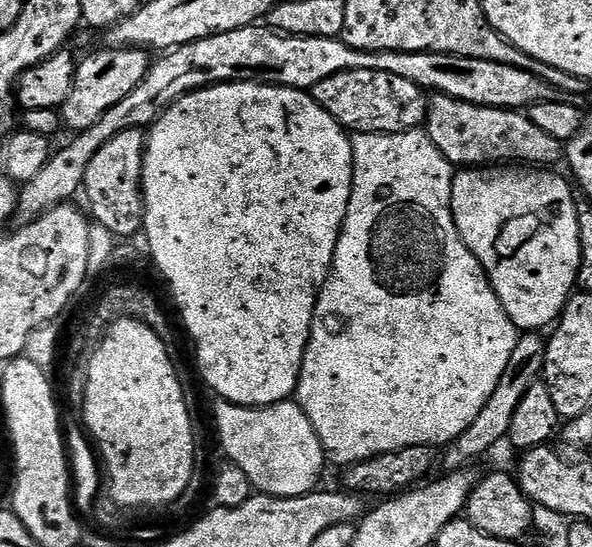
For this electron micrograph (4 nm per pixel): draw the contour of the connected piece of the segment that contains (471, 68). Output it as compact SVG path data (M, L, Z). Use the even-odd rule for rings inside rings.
M268 25L231 29L231 33L203 37L154 58L143 81L139 81L139 85L135 85L135 89L131 89L131 93L127 93L119 105L111 105L111 109L107 109L107 113L103 113L103 117L99 117L91 129L76 132L72 136L73 140L62 151L54 150L47 165L43 165L43 169L39 169L39 173L20 188L16 222L21 225L34 223L53 207L70 202L74 198L72 195L84 188L91 157L95 157L95 153L99 153L99 149L103 149L111 137L124 131L152 127L176 99L187 93L214 87L217 83L272 83L274 87L294 87L297 83L305 83L312 89L319 85L319 81L335 77L335 73L355 69L395 73L395 77L407 77L407 81L438 95L497 110L524 112L537 103L562 102L563 99L560 87L551 86L529 68L499 61L430 51L360 51L351 49L351 45L339 37L280 35Z

